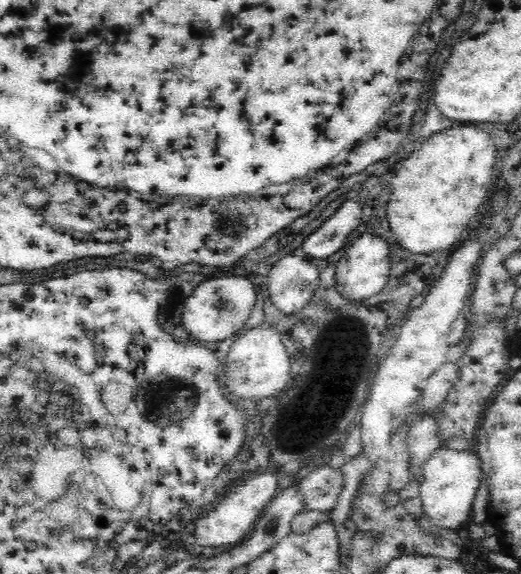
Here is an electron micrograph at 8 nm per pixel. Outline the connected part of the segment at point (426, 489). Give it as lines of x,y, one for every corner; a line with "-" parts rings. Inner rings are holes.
438,449
423,462
422,480
418,500
422,504
422,514
416,515
416,527
425,538
443,538
444,530
460,530
470,516
470,509
480,482
480,461
475,450
470,453
456,453
448,449

